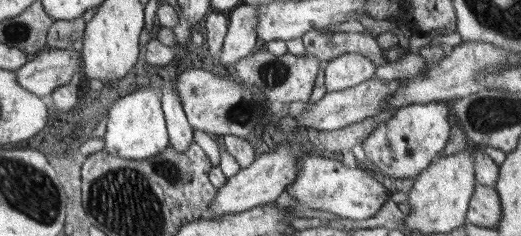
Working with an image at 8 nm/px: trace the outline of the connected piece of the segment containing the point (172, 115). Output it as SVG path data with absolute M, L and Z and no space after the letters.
M173 85L162 87L163 115L166 116L167 128L170 133L170 146L177 153L185 153L193 143L193 128L183 111L183 103L179 101L179 93Z

